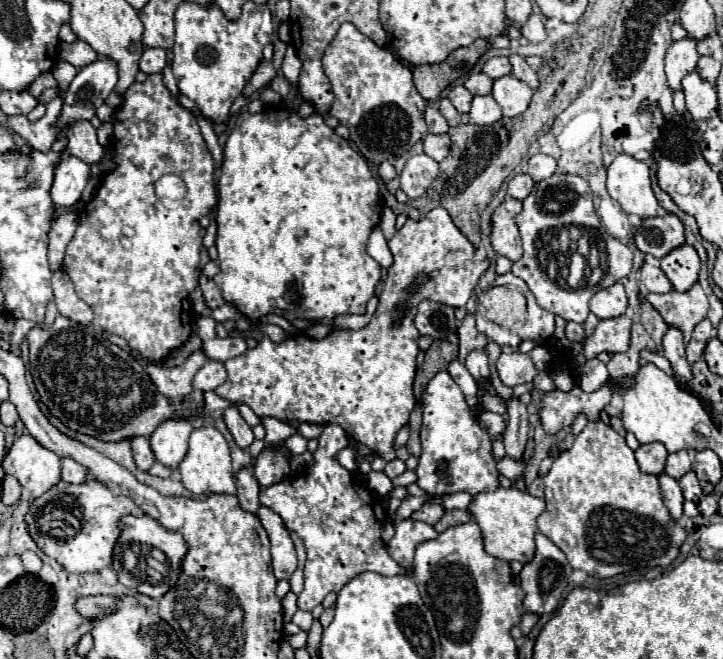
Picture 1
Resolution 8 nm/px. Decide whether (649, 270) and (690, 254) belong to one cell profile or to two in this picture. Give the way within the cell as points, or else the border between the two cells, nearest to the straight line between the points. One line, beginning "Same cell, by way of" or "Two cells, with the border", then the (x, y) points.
Two cells, with the border (658, 261), (661, 266), (661, 269), (665, 272), (665, 275), (667, 275), (667, 279), (671, 281), (674, 288)

